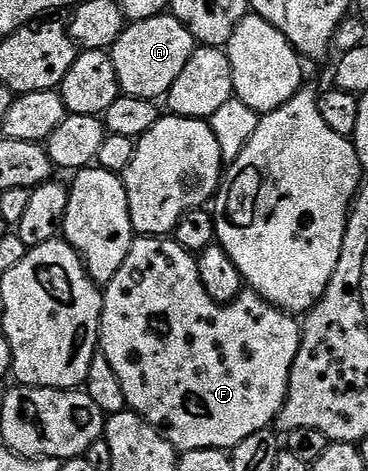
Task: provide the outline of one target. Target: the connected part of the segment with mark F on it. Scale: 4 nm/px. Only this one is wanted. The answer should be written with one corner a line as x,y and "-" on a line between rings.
166,235
135,236
132,247
128,251
128,259
124,259
124,267
116,271
116,275
105,286
102,294
102,328
100,330
100,352
112,363
112,371
116,371
116,379
120,379
120,387
124,387
124,399
133,412
138,413
148,423
161,429
174,444
174,448
187,453
197,449
224,449
232,451
248,435
261,429
271,428
277,422
278,412
284,407
288,395
288,383
292,363
296,359
296,351
300,351
302,342
302,326
295,314
269,305
260,294
244,291
235,301
227,305
216,303
208,291
204,291
204,283
200,283
200,271
195,254
184,251
180,243
176,243

